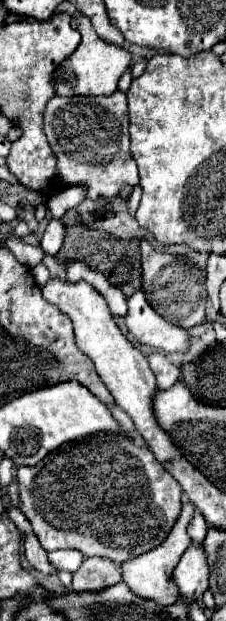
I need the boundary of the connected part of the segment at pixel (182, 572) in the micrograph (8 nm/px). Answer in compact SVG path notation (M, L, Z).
M189 544L175 568L175 582L187 600L201 596L209 588L209 564L203 544Z

